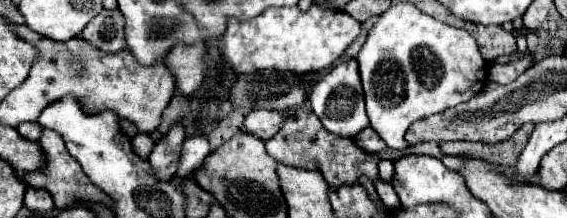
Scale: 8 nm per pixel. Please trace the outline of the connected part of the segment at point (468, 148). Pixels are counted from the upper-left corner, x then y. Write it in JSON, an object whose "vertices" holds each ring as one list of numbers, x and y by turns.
{"vertices":[[522,125,510,139,500,141,496,145,484,145,484,143,472,143,472,141,452,141,452,143,442,143,440,149,444,155,458,155,458,157,472,157,472,159,482,159,492,165,502,165,502,167,514,167,518,155,522,153,534,125]]}

